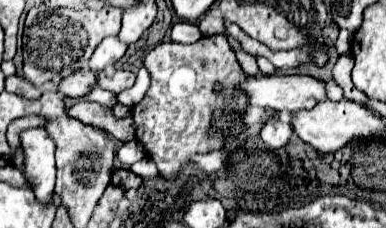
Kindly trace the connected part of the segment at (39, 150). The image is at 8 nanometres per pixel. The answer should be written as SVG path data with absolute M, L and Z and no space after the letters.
M43 128L23 130L19 138L25 164L23 178L33 186L35 196L39 196L43 202L49 202L55 186L55 142Z

